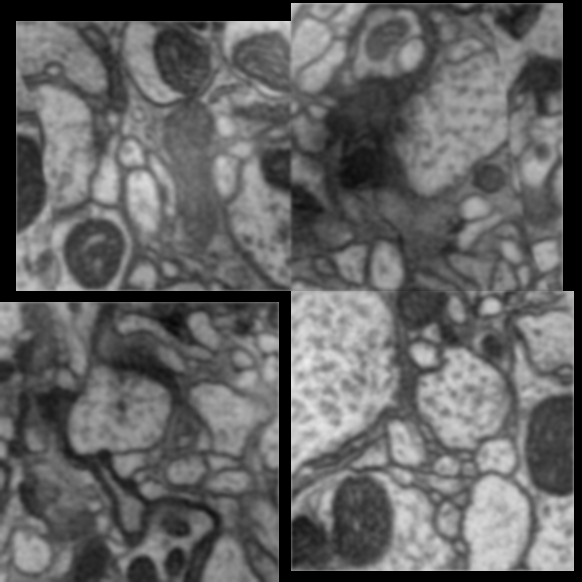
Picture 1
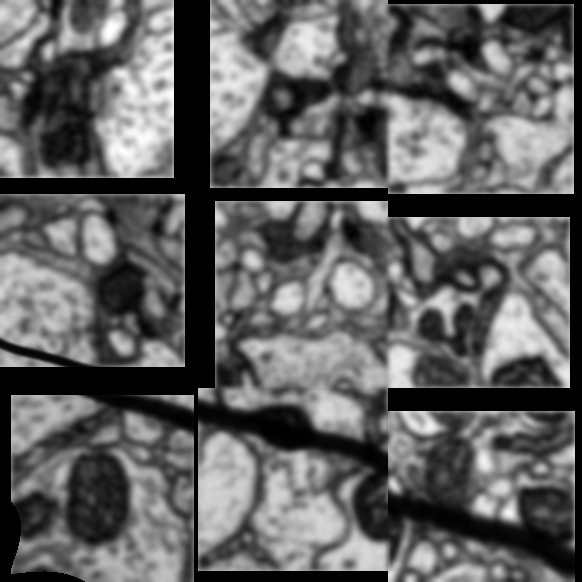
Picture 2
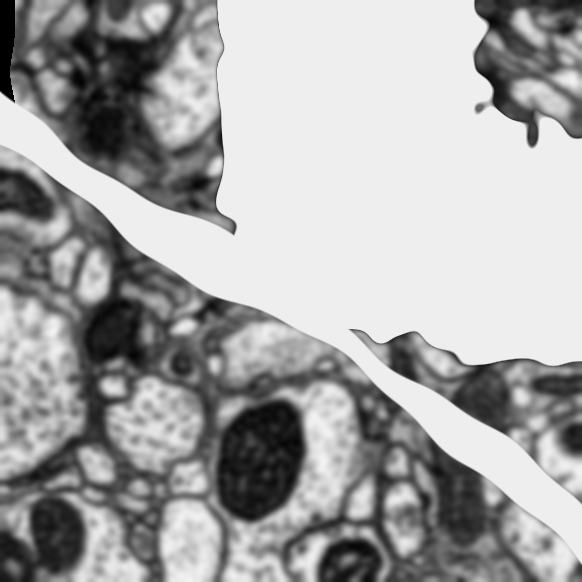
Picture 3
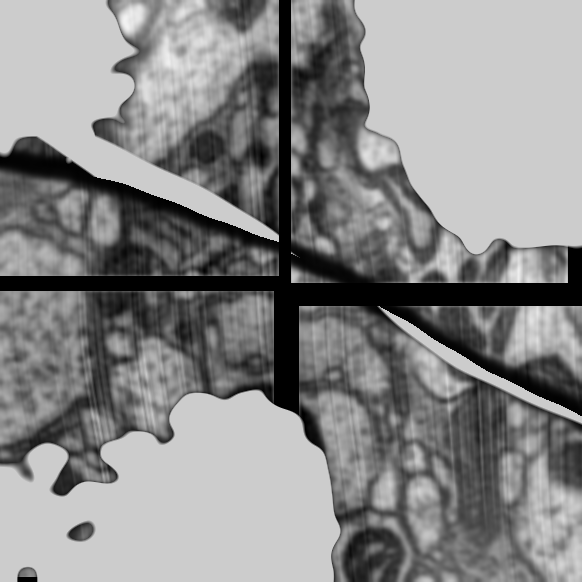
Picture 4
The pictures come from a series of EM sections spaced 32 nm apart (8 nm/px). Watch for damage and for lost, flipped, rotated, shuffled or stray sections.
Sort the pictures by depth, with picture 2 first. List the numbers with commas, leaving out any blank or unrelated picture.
2, 1, 4, 3

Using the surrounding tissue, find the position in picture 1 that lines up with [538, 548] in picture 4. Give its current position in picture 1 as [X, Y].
[258, 241]

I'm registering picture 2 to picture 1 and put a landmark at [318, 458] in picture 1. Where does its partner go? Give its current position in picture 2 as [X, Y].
[50, 438]

